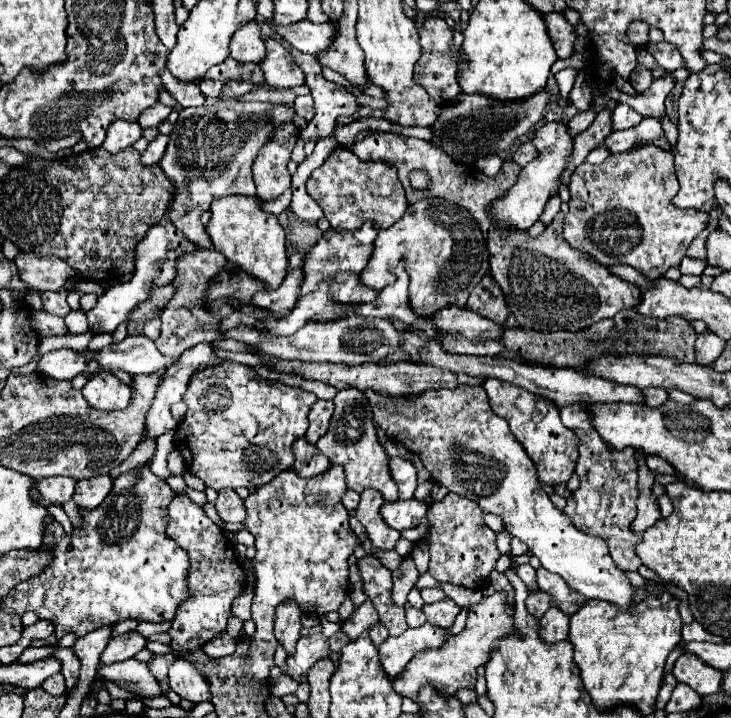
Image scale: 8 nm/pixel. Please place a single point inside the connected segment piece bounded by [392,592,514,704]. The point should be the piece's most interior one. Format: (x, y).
(453, 666)

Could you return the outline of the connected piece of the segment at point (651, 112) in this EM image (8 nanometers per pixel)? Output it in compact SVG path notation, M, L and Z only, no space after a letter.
M664 74L662 78L654 78L654 82L646 94L628 96L628 94L622 94L614 84L608 88L606 94L618 102L626 102L628 106L632 106L642 116L660 118L664 114L664 100L666 100L668 92L674 88L674 84L676 84L676 80L670 74Z

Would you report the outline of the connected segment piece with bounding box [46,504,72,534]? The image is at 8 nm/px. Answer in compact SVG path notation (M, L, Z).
M48 504L48 506L46 506L46 510L50 512L50 516L52 516L54 520L58 520L58 522L62 524L62 528L64 528L64 532L66 532L66 534L70 534L70 532L72 532L72 522L70 522L70 518L68 518L68 514L64 512L64 508L62 508L62 506L58 506L58 504Z

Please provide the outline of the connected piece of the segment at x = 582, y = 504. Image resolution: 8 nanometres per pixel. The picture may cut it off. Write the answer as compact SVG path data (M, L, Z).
M578 404L564 406L560 410L560 416L564 426L570 428L580 440L580 446L578 446L580 458L576 466L580 488L566 498L564 514L572 520L572 524L578 530L604 538L610 548L610 556L620 570L638 570L642 560L636 556L634 548L636 548L636 542L640 540L640 534L630 532L630 524L636 516L636 498L638 498L638 488L636 488L638 462L636 462L634 450L630 448L624 448L622 452L610 450L602 442L598 432L590 426L588 412L584 406L578 406Z

